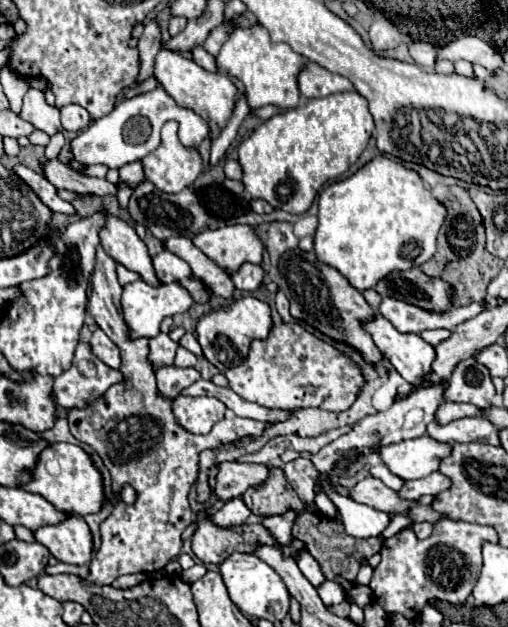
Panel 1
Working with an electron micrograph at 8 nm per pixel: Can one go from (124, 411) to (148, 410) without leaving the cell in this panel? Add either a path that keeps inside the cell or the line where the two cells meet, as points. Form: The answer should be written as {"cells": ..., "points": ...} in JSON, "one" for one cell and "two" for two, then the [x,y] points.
{"cells":"one","points":[[136,409]]}

